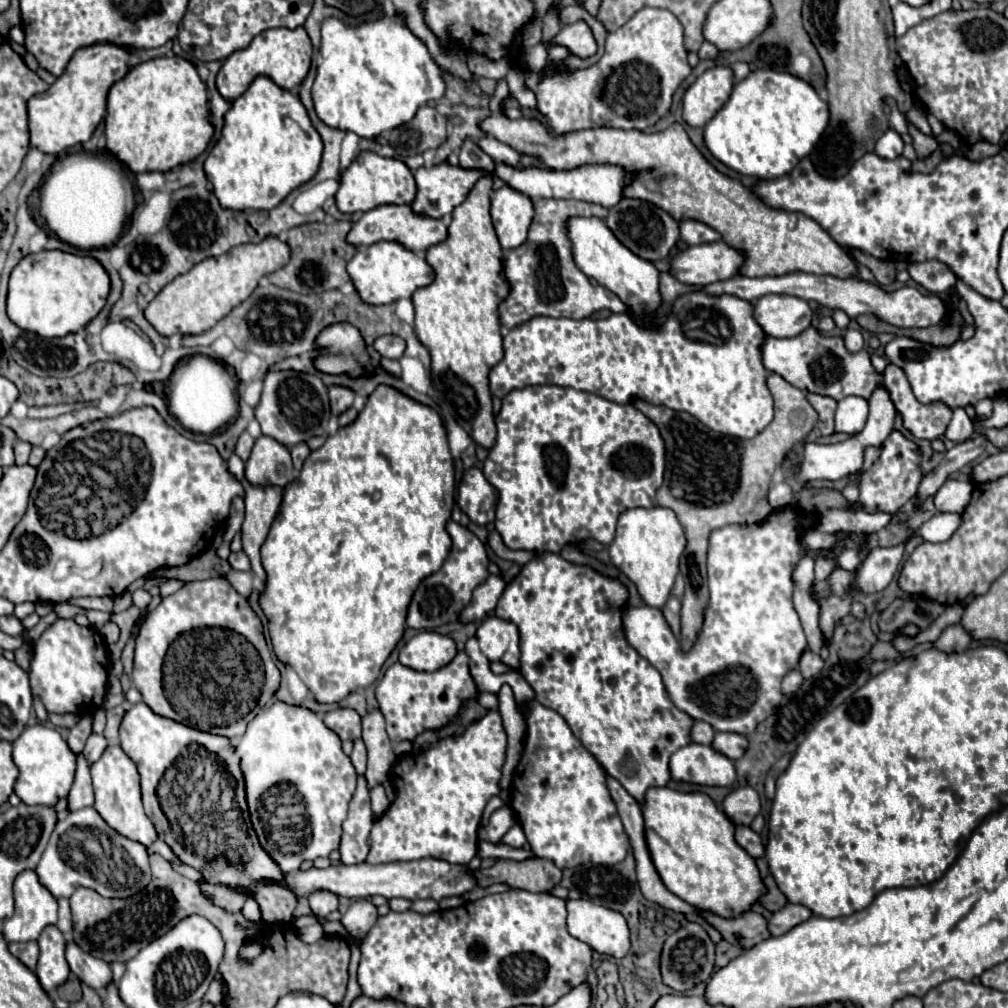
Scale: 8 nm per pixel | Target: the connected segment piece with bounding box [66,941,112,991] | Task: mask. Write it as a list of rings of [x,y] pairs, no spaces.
[[[68,941],[66,945],[66,961],[72,969],[72,973],[92,989],[102,989],[112,983],[112,969],[106,961],[100,961],[82,949],[74,945],[74,941]]]

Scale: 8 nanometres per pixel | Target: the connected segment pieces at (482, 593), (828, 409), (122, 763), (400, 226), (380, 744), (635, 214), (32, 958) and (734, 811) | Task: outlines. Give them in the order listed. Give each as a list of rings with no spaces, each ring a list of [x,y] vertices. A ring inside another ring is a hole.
[[[490,575],[486,579],[486,583],[482,583],[480,587],[474,589],[472,593],[472,601],[462,609],[458,621],[460,623],[474,623],[474,621],[480,621],[484,617],[484,613],[492,613],[496,603],[498,603],[498,597],[502,595],[506,583],[502,577],[498,575]]]
[[[808,395],[810,405],[818,413],[818,429],[822,435],[832,435],[834,433],[834,411],[836,411],[836,401],[830,397],[820,397],[820,395]]]
[[[108,745],[108,749],[102,753],[100,761],[90,765],[92,773],[92,787],[94,787],[94,809],[100,813],[100,817],[120,835],[140,841],[142,845],[152,845],[156,839],[156,831],[152,821],[146,817],[142,809],[140,799],[140,777],[136,771],[134,761],[122,751],[120,745]]]
[[[380,205],[372,211],[366,211],[364,217],[356,221],[352,231],[348,233],[348,241],[354,245],[372,245],[378,241],[398,241],[414,253],[426,253],[432,245],[446,241],[446,237],[448,237],[448,225],[442,219],[418,215],[412,211],[410,205]]]
[[[372,711],[366,713],[366,717],[362,717],[362,739],[368,751],[368,769],[364,777],[368,781],[368,789],[374,789],[388,777],[396,761],[392,743],[384,729],[384,717],[380,711]]]
[[[622,199],[618,205],[614,205],[608,211],[606,225],[624,247],[628,247],[632,253],[636,253],[646,261],[666,259],[672,247],[676,245],[676,241],[680,239],[680,227],[672,219],[672,215],[642,199]]]
[[[26,941],[26,943],[8,943],[10,947],[10,953],[14,957],[18,957],[28,969],[36,969],[36,961],[38,961],[38,943],[36,941]]]
[[[740,787],[722,801],[722,811],[734,825],[750,825],[760,813],[760,797],[752,787]]]

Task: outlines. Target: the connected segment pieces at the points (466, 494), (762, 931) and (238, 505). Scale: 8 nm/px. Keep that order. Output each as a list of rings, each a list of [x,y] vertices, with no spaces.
[[[472,467],[464,473],[458,487],[458,505],[478,525],[494,521],[496,489],[488,485],[484,473],[478,467]]]
[[[700,911],[700,913],[722,933],[724,941],[728,941],[744,951],[752,949],[752,945],[758,945],[760,941],[770,937],[766,917],[756,911],[748,911],[736,919],[722,919],[718,915],[704,913],[704,911]]]
[[[236,497],[232,501],[232,511],[230,511],[230,517],[228,517],[228,529],[226,529],[226,535],[224,535],[224,547],[240,531],[242,521],[244,521],[244,501],[240,497]]]

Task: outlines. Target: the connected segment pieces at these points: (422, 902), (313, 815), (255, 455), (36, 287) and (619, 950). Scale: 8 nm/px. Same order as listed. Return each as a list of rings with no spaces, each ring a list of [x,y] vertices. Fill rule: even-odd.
[[[418,899],[418,901],[414,901],[412,903],[412,907],[410,907],[412,911],[416,911],[416,913],[422,913],[422,915],[428,915],[428,913],[434,913],[434,911],[438,911],[438,903],[436,901],[432,901],[432,899]]]
[[[276,701],[272,707],[260,711],[250,723],[248,723],[248,729],[244,733],[242,739],[236,741],[236,753],[240,755],[240,765],[242,765],[242,771],[244,771],[244,777],[246,777],[246,795],[248,795],[248,807],[250,807],[250,819],[252,819],[252,825],[258,833],[258,839],[262,843],[262,847],[268,851],[268,855],[280,865],[280,869],[284,873],[292,873],[300,867],[302,861],[314,861],[316,857],[328,857],[334,849],[338,849],[340,845],[340,833],[342,833],[342,821],[348,813],[348,805],[352,801],[352,795],[356,791],[356,771],[354,771],[354,765],[350,761],[350,757],[342,751],[342,741],[340,737],[336,737],[336,733],[332,733],[332,729],[328,729],[322,721],[322,715],[306,709],[306,707],[300,707],[300,705],[290,705],[290,703],[284,703],[284,701]]]
[[[258,437],[252,455],[246,461],[244,475],[246,481],[256,487],[286,487],[294,481],[294,467],[288,449],[272,437]]]
[[[40,251],[26,255],[12,271],[8,285],[8,317],[24,331],[34,331],[42,337],[64,337],[88,325],[106,305],[110,293],[110,277],[102,263],[94,257],[82,257],[66,251]]]
[[[566,901],[568,931],[572,937],[588,943],[596,953],[626,957],[630,951],[630,931],[622,913],[594,905],[592,901]]]

